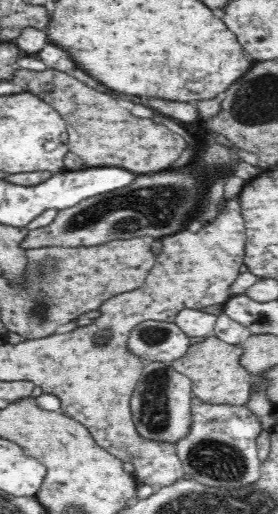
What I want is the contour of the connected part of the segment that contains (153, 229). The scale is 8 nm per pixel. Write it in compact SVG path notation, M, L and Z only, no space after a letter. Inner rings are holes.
M209 136L195 152L187 165L156 173L137 174L136 179L126 188L100 193L82 199L72 207L57 210L50 225L28 232L22 247L28 251L41 247L92 247L134 238L159 239L173 236L186 229L188 221L198 216L203 200L217 179L232 174L233 167L240 162L259 165L257 154L228 146L228 143L218 142ZM78 205L82 205L86 219L76 219Z

